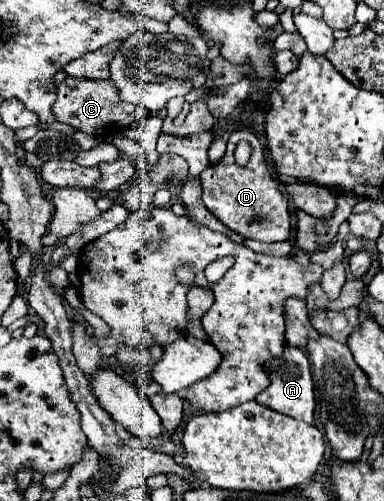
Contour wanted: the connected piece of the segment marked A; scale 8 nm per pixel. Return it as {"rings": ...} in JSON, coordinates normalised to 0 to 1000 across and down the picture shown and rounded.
{"rings":[[[747,689],[732,713],[716,713],[711,721],[690,721],[690,741],[701,745],[701,772],[664,792],[674,808],[690,808],[721,824],[753,828],[763,836],[784,836],[794,844],[815,844],[815,824],[820,824],[820,784],[815,784],[815,756],[810,756],[810,737],[794,701],[779,693]]]}

